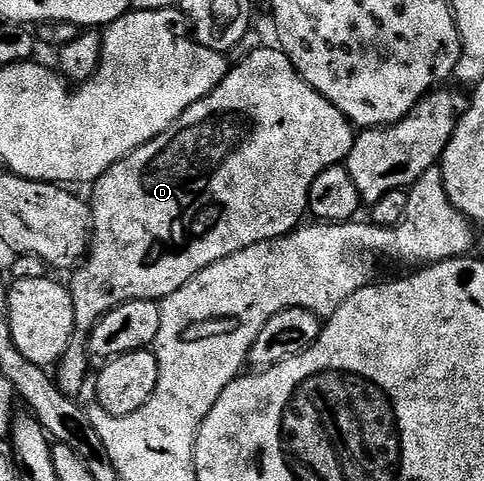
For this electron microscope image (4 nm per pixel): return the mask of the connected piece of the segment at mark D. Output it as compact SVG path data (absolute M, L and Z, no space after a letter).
M259 47L256 51L249 52L236 67L234 64L228 70L227 76L205 98L194 103L189 109L185 109L185 113L181 113L181 117L177 117L177 121L173 121L173 125L169 125L169 129L165 129L165 133L161 133L153 141L141 145L136 151L129 153L121 161L117 161L117 165L113 165L104 175L95 180L93 184L95 192L89 195L91 208L89 250L83 262L74 268L72 275L75 276L72 277L71 283L69 282L69 290L73 297L75 335L71 338L69 349L65 349L65 353L59 358L57 364L57 372L59 371L57 382L66 395L78 396L78 391L86 383L88 386L87 336L95 328L97 321L101 321L101 317L105 317L105 313L109 313L114 307L119 307L129 301L141 301L142 299L161 301L165 297L177 293L177 289L181 289L181 285L185 285L190 279L197 277L197 273L201 273L201 269L205 269L246 247L252 247L258 243L270 243L273 239L288 235L304 222L303 214L305 216L308 214L307 202L313 181L317 181L317 177L321 173L325 173L325 169L340 166L353 149L357 131L352 127L351 122L343 116L341 109L337 109L337 105L333 105L324 95L314 91L300 77L282 49L272 47Z

